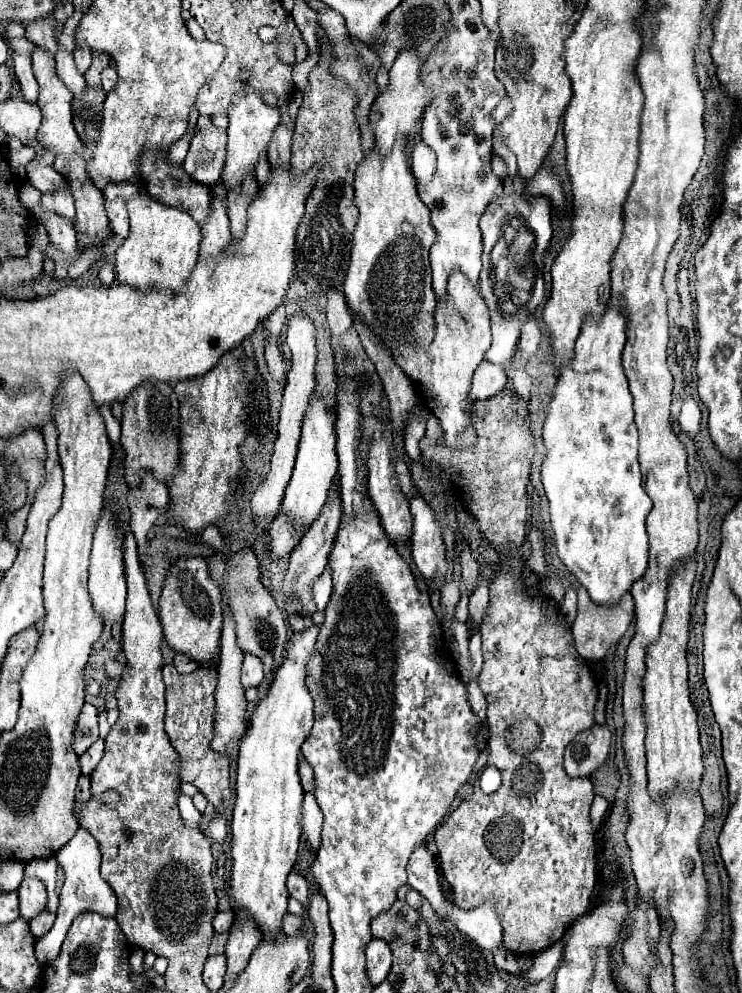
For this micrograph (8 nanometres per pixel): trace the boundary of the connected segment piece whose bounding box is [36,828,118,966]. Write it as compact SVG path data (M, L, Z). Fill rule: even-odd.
M79 828L74 838L62 847L62 850L56 852L56 860L58 864L64 868L64 886L60 892L60 906L56 912L56 922L54 926L36 940L36 960L40 962L40 966L48 966L52 960L58 958L60 954L60 946L64 942L64 936L72 924L72 920L84 912L98 912L102 916L114 916L118 902L116 902L116 894L114 890L108 886L108 882L102 880L100 874L102 854L98 842L94 840L94 836L87 830Z

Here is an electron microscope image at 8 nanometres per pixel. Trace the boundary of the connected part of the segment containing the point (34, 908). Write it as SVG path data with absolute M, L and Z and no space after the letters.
M24 878L18 888L20 898L20 916L32 920L42 910L46 910L46 888L38 878Z

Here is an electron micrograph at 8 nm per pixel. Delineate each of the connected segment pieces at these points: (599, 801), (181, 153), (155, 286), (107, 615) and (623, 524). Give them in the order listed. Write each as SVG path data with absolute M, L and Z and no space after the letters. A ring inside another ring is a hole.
M596 796L594 802L592 802L592 822L594 822L596 828L600 826L600 822L602 822L606 810L608 810L608 802L606 802L606 798L604 798L604 796Z
M184 134L182 140L178 140L178 142L172 146L172 150L170 150L170 154L168 154L170 162L174 162L174 164L182 164L182 162L184 162L184 156L186 156L186 150L188 150L188 142L190 142L190 134Z
M146 192L136 194L126 206L130 212L130 236L116 250L116 276L120 284L140 292L180 290L198 260L198 224L188 212L164 206Z
M110 508L102 510L94 532L94 546L90 556L90 578L88 578L88 592L92 596L94 610L102 616L106 626L114 626L124 618L126 606L126 580L122 570L122 538L118 538L118 526L114 520L114 512Z
M608 308L600 320L586 320L576 340L576 356L558 374L550 412L544 422L546 458L542 462L542 486L550 504L554 544L562 564L580 580L590 598L598 604L614 604L646 572L648 534L646 514L652 500L642 488L638 468L638 430L634 424L632 394L622 368L622 348L626 342L626 318Z

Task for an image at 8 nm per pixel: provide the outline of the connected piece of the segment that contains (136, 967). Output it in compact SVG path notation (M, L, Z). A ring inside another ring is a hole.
M134 949L130 954L130 967L136 974L141 974L143 972L143 956L144 951L141 949Z

